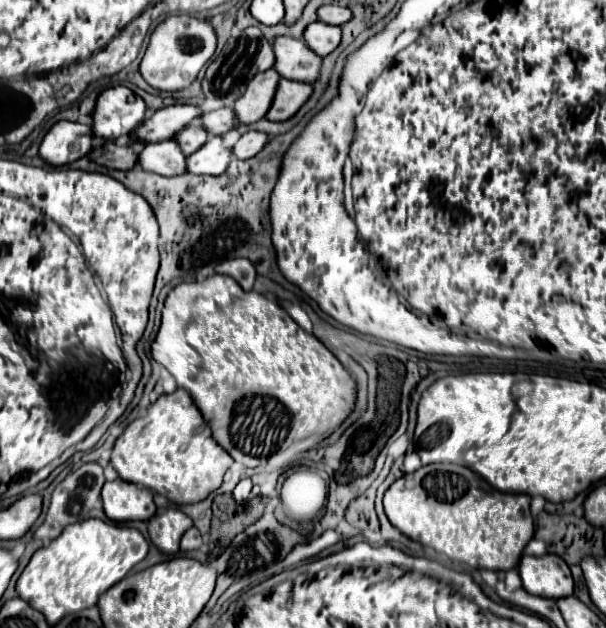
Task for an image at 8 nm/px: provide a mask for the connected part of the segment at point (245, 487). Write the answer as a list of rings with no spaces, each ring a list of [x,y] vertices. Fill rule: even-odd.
[[[243,479],[239,481],[239,485],[233,489],[233,499],[237,503],[245,503],[249,499],[249,493],[251,493],[251,481],[249,479]]]

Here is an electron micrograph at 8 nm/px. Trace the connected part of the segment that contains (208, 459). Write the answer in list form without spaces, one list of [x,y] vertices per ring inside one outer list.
[[[181,387],[171,395],[161,395],[145,417],[129,423],[111,455],[111,465],[123,481],[143,485],[177,505],[199,503],[217,491],[231,463],[231,455],[211,437],[193,397]]]

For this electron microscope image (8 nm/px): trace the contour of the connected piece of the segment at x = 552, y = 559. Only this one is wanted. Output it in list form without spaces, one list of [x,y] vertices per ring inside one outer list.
[[[551,553],[541,557],[523,555],[517,569],[523,581],[523,589],[527,593],[549,599],[561,599],[573,595],[571,571],[559,555]]]

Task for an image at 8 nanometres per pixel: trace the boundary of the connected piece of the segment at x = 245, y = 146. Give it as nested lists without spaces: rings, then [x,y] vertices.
[[[247,131],[241,135],[241,139],[233,145],[231,151],[237,159],[249,159],[249,157],[255,157],[267,141],[269,141],[269,135],[259,131]]]

